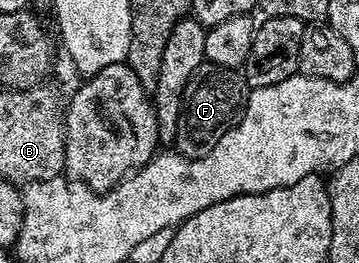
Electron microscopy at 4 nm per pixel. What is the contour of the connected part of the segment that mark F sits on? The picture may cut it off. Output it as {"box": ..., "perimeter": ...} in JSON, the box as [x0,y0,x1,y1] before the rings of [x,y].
{"box":[175,61,250,159],"perimeter":[[[207,61],[186,81],[186,89],[180,106],[178,129],[176,130],[175,150],[187,159],[201,159],[222,141],[230,128],[240,122],[244,107],[248,103],[250,88],[240,71],[231,71]]]}

